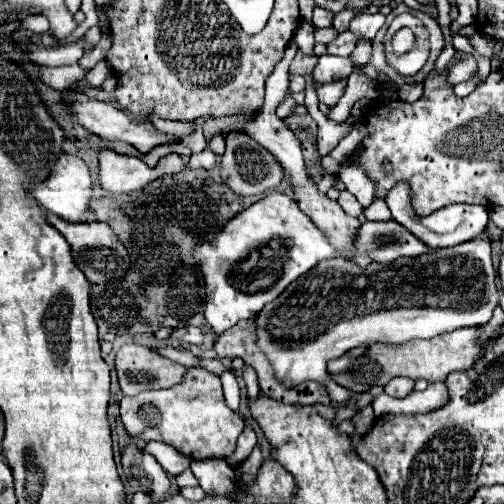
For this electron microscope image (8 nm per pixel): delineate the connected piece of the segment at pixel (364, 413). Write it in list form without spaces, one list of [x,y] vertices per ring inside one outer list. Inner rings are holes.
[[[367,406],[367,408],[359,410],[359,414],[353,416],[353,422],[355,422],[355,435],[363,436],[363,434],[367,434],[367,432],[373,428],[373,422],[375,422],[373,408]]]

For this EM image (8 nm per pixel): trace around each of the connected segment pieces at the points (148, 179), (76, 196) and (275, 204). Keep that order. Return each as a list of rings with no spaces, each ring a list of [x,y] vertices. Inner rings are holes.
[[[105,148],[99,150],[97,160],[99,160],[97,186],[111,194],[125,194],[131,190],[139,190],[165,174],[175,174],[183,168],[189,168],[189,164],[181,162],[177,154],[163,156],[155,168],[149,168],[139,156],[123,156]]]
[[[61,154],[53,164],[51,174],[41,184],[29,184],[27,192],[49,212],[53,212],[65,220],[83,222],[85,210],[89,208],[91,194],[93,194],[93,178],[87,170],[87,164],[81,158],[71,156],[71,154]]]
[[[273,192],[263,200],[251,204],[237,216],[233,216],[211,242],[203,242],[197,248],[193,248],[193,258],[205,278],[207,304],[205,304],[204,317],[213,328],[215,338],[219,338],[225,330],[235,326],[239,320],[255,318],[261,312],[261,308],[273,302],[293,280],[309,272],[309,268],[313,268],[319,260],[335,258],[335,256],[339,256],[339,252],[325,242],[323,232],[311,222],[309,216],[305,216],[299,210],[297,202],[285,194]]]

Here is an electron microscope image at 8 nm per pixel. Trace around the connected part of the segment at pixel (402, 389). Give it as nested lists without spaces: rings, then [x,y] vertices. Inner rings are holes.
[[[393,378],[387,386],[385,386],[385,392],[393,398],[405,398],[409,396],[411,392],[415,390],[415,382],[409,380],[409,378]]]

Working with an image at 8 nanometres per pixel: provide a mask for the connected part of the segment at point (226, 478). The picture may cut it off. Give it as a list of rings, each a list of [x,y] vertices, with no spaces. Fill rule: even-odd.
[[[223,458],[193,460],[191,470],[197,476],[205,494],[231,496],[237,490],[237,478],[233,468]]]

